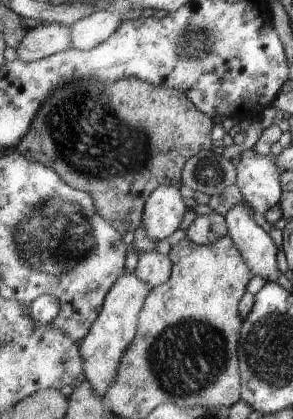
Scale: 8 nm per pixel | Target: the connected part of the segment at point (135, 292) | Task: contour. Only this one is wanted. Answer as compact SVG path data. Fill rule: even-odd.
M135 272L127 273L119 278L113 288L110 288L98 320L80 344L86 380L93 385L95 394L103 398L115 382L123 355L135 340L139 315L146 304L146 298L150 296L150 290L150 286Z

